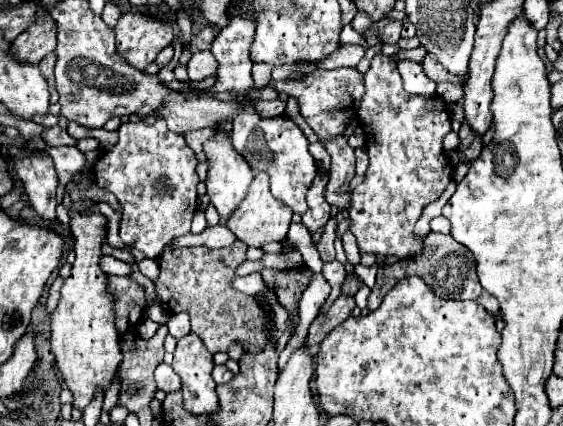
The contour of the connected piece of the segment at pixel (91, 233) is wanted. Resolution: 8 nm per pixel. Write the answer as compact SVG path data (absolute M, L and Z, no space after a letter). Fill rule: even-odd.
M98 212L70 218L76 260L72 274L66 278L60 290L60 304L52 312L52 354L56 356L56 366L64 384L74 396L72 406L78 410L84 410L94 400L98 390L106 392L112 386L122 358L116 342L112 296L106 292L106 274L98 266L102 256L100 240L104 238L104 224L106 218Z

